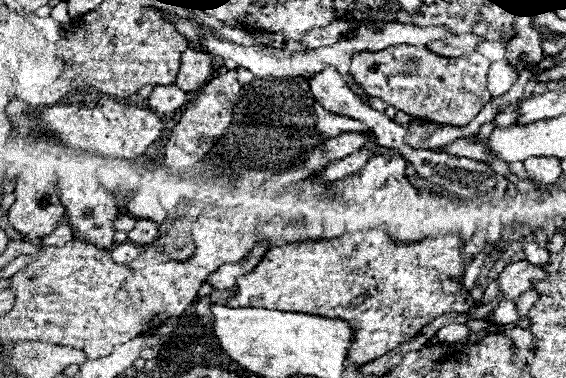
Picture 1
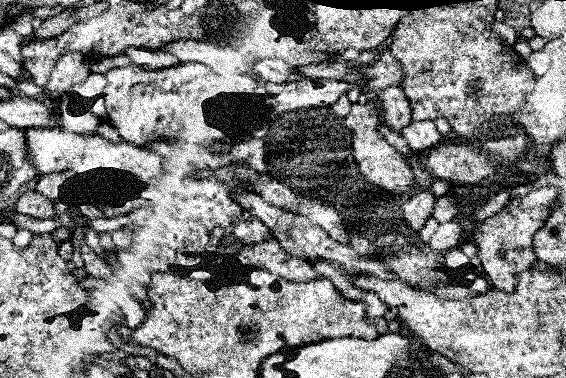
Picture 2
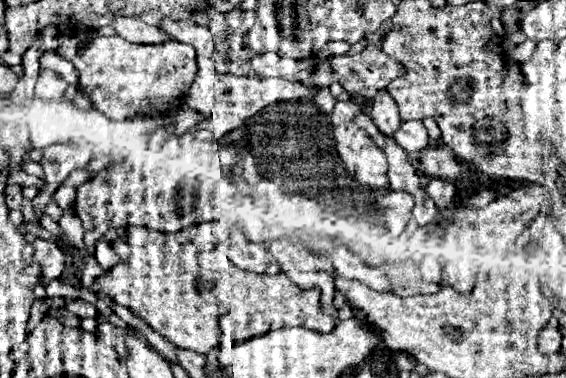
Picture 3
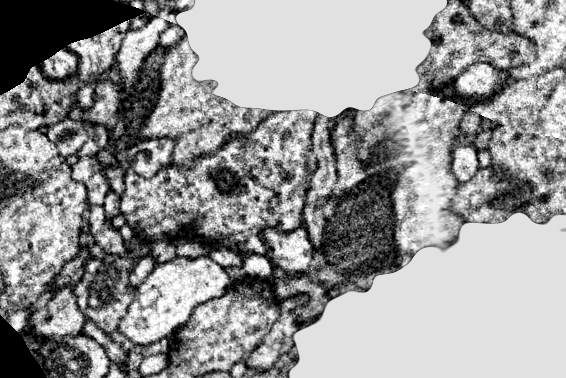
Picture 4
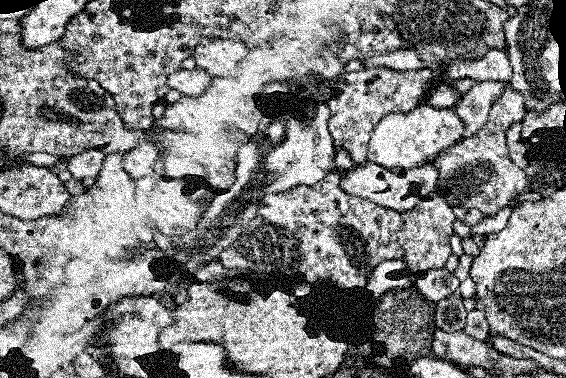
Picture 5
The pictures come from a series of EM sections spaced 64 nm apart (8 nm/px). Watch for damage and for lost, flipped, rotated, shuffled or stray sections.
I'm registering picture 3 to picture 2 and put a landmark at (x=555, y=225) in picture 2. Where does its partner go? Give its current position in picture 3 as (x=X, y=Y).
(x=535, y=229)

